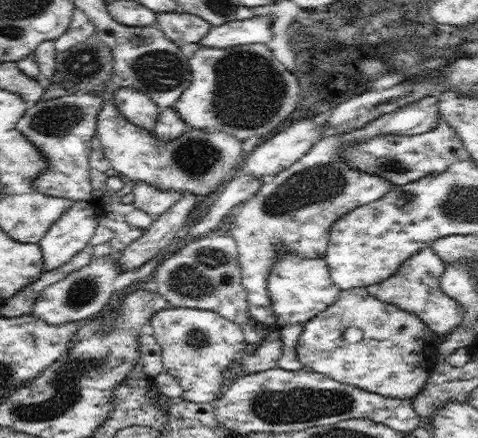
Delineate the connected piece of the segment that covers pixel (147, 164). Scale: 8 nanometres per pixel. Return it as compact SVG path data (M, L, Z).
M108 99L104 100L98 115L96 136L111 166L133 183L143 182L161 190L188 192L200 198L227 183L237 173L245 156L242 141L219 130L191 128L179 137L162 143L154 132L131 123Z

